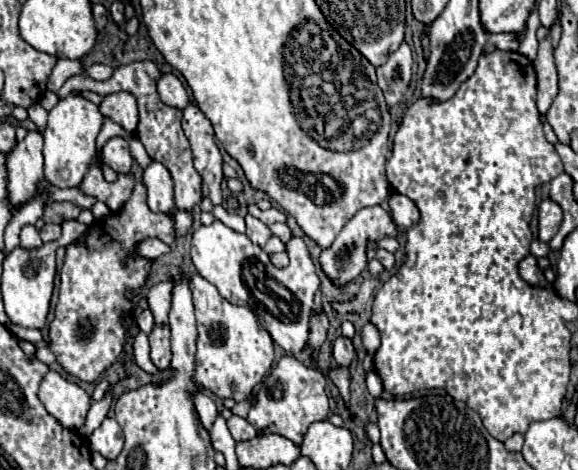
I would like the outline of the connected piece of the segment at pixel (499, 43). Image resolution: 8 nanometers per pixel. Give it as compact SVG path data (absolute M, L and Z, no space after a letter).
M493 33L485 45L485 51L491 51L491 49L517 51L521 39L523 39L523 33L519 33L519 37L511 37L511 33Z

